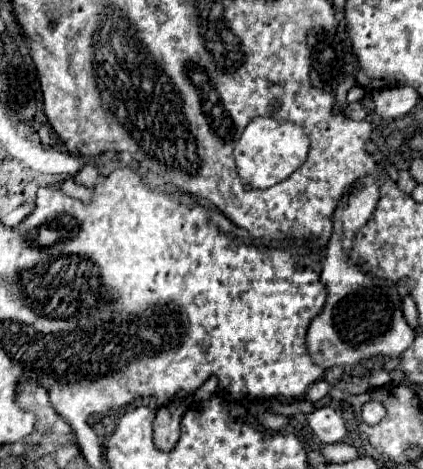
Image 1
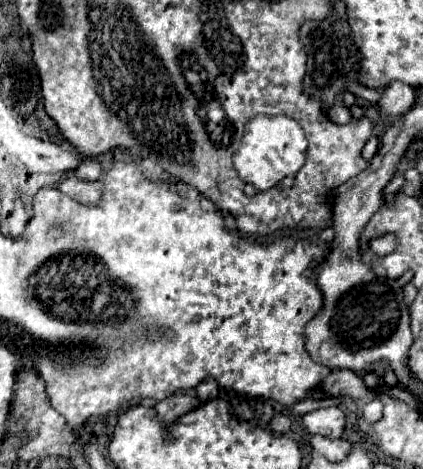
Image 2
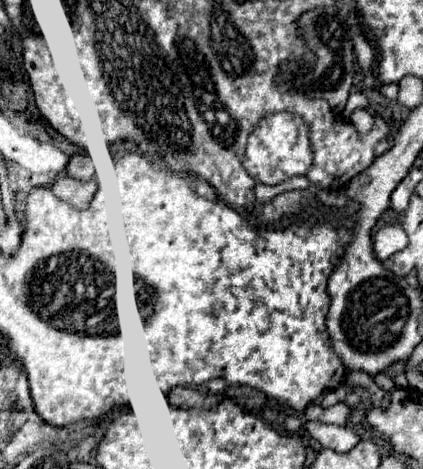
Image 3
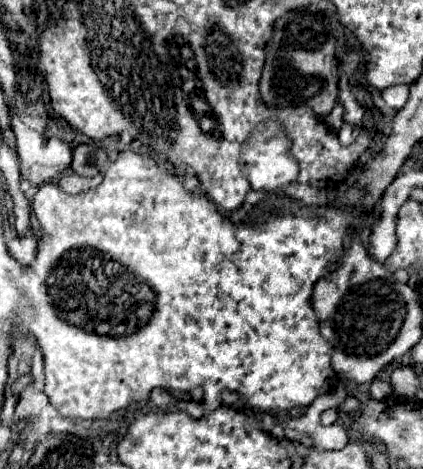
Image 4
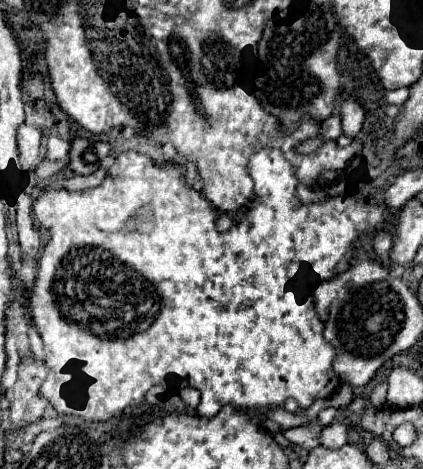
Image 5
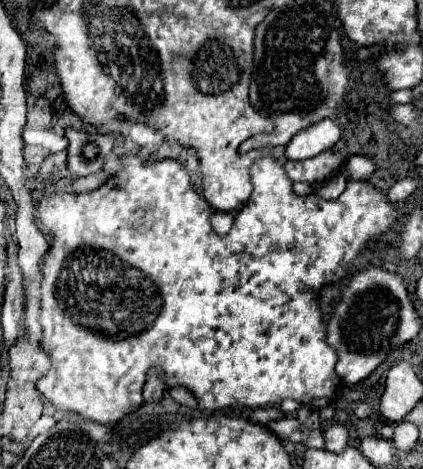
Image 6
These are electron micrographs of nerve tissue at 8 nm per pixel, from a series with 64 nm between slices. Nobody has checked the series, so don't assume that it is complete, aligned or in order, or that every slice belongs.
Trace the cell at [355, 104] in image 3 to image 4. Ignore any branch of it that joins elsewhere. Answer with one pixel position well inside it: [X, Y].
[335, 120]

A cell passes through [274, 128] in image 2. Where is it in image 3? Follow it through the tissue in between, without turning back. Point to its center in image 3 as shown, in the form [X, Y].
[280, 147]

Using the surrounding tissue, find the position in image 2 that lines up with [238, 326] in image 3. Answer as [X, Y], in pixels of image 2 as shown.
[220, 332]

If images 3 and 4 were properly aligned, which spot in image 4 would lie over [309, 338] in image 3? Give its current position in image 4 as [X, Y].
[294, 343]

